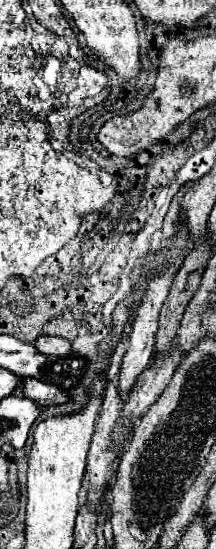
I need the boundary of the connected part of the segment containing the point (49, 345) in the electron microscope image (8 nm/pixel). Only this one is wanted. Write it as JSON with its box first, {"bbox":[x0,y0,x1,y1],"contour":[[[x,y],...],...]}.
{"bbox":[34,335,70,357],"contour":[[[42,335],[34,341],[34,347],[44,353],[44,355],[54,355],[54,357],[66,357],[70,355],[70,341],[62,339],[62,337],[50,337],[50,335]]]}

